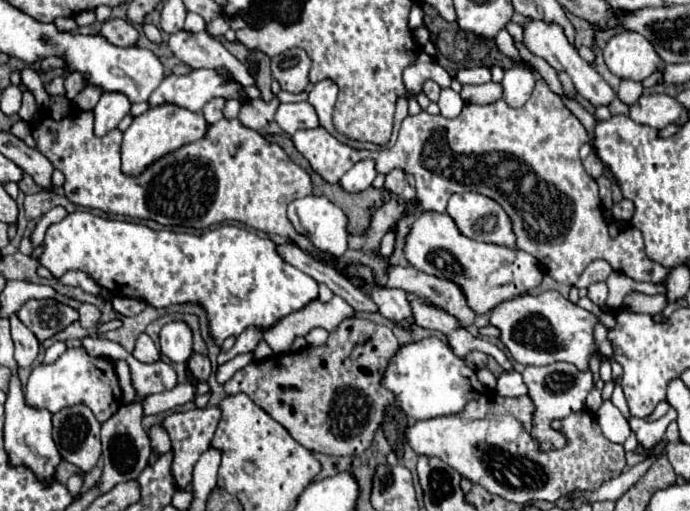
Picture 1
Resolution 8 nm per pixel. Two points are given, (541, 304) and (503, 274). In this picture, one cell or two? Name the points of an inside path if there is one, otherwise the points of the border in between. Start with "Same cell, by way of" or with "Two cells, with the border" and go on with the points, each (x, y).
Two cells, with the border (491, 312), (497, 305), (530, 292)

